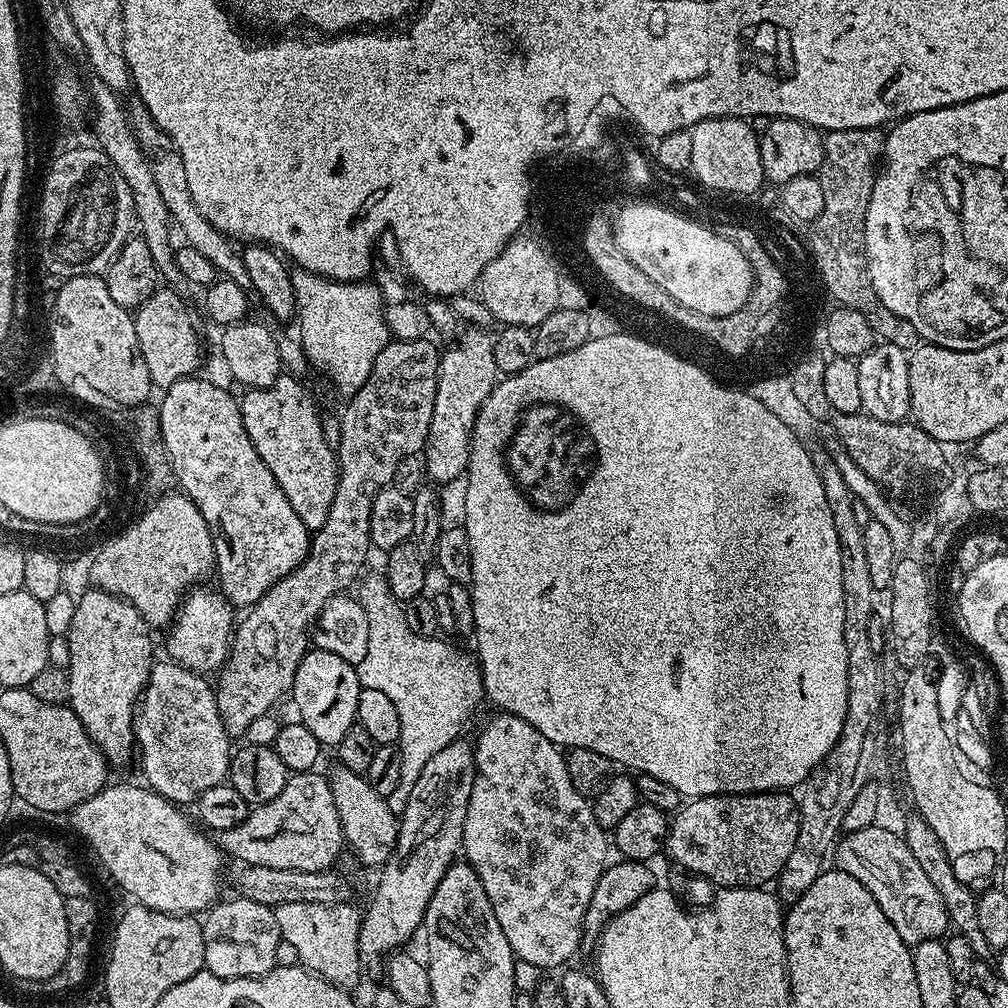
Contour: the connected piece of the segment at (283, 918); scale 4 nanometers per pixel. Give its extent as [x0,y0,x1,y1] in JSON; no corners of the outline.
[274,903,362,990]

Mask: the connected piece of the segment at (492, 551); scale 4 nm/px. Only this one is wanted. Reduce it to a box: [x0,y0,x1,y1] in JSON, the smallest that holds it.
[462,334,848,798]

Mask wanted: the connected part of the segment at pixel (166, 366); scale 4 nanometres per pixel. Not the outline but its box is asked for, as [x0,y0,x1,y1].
[134,286,200,390]

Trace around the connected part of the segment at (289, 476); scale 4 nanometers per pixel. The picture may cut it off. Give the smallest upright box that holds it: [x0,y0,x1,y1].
[239,374,338,530]

